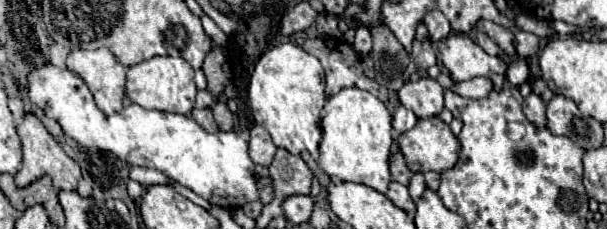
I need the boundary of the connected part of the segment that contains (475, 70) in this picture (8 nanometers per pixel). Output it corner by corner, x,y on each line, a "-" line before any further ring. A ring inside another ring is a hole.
451,34
439,44
439,56
451,74
451,80
465,82
475,76
485,76
493,82
499,92
505,84
507,62
499,56
489,56
481,46
477,46
469,36

